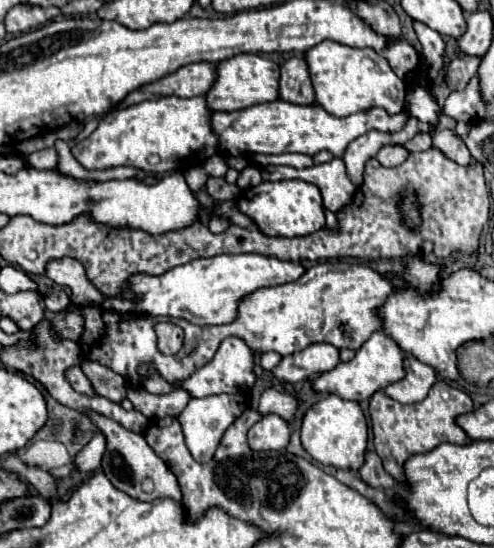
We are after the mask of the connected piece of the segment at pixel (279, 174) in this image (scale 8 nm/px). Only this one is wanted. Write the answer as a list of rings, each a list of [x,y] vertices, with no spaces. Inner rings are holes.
[[[333,159],[323,165],[313,165],[305,169],[295,167],[265,167],[263,169],[265,181],[281,181],[281,179],[301,179],[307,183],[313,183],[321,189],[323,205],[325,209],[337,213],[339,207],[345,207],[351,203],[351,195],[355,195],[357,187],[347,175],[343,159]]]

